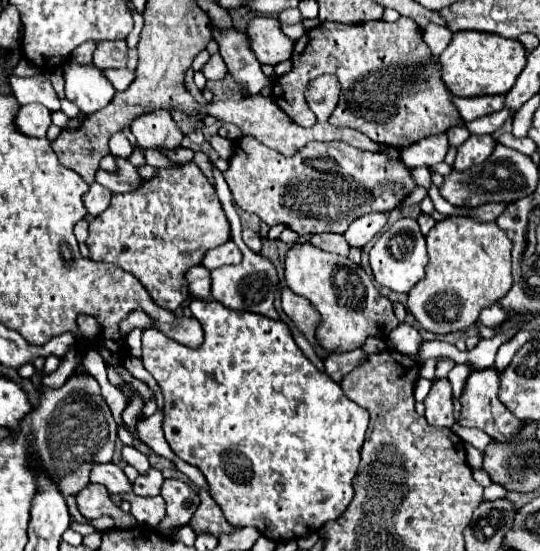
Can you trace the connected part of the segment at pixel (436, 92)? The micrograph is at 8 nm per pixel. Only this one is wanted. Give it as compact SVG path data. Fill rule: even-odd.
M399 18L397 22L367 22L363 26L343 26L337 22L321 22L319 26L307 30L303 38L295 42L293 50L293 70L273 82L273 100L279 104L279 108L285 110L285 114L297 122L303 128L311 128L317 118L309 110L305 102L305 88L307 84L321 76L321 74L335 74L341 82L341 98L335 108L335 112L329 116L331 126L347 126L355 128L367 138L371 138L377 144L385 144L391 148L409 148L411 144L419 142L421 138L443 134L453 126L461 126L461 116L451 102L451 94L443 86L439 60L431 54L429 46L423 42L421 28L411 18Z

